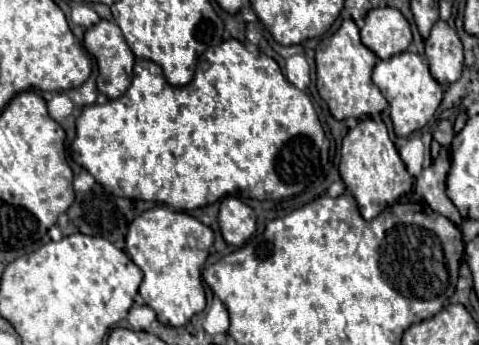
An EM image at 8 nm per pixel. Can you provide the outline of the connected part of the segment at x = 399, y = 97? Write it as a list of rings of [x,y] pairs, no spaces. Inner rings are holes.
[[[409,51],[399,53],[397,57],[391,57],[387,61],[377,61],[373,69],[373,83],[381,89],[381,93],[389,101],[393,129],[397,137],[407,137],[409,133],[425,127],[427,121],[435,115],[443,99],[443,89],[431,77],[427,59],[417,53],[409,53]]]

